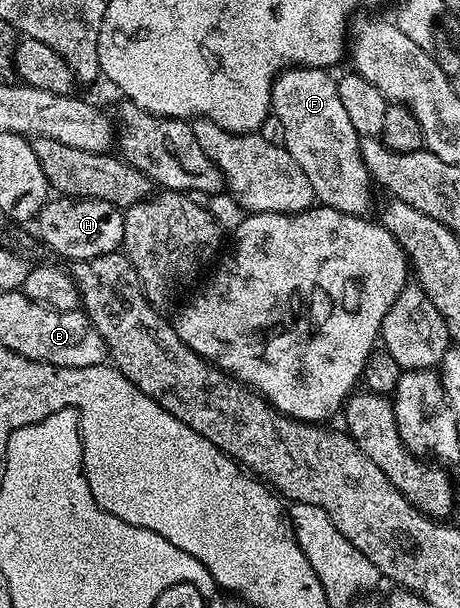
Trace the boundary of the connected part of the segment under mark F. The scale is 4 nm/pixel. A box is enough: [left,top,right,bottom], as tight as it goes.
[271,66,375,216]

